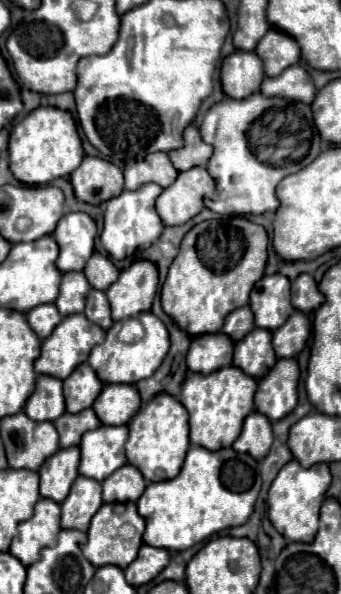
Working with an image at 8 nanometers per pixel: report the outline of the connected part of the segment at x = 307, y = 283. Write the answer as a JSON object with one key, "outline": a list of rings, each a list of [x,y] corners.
{"outline":[[[302,273],[298,279],[292,283],[292,305],[304,313],[310,313],[318,309],[324,303],[324,295],[318,291],[316,281],[312,275]]]}

